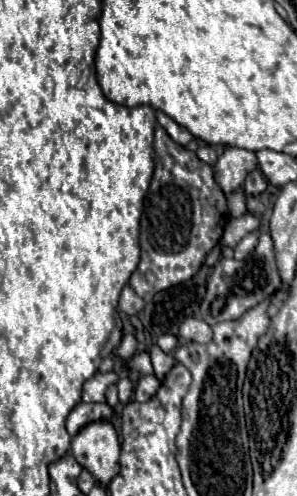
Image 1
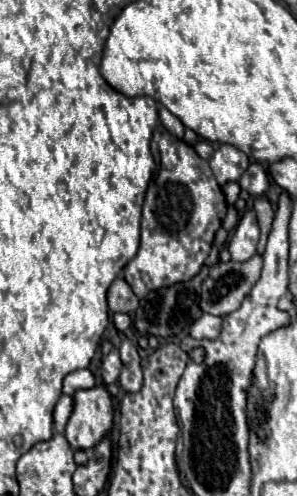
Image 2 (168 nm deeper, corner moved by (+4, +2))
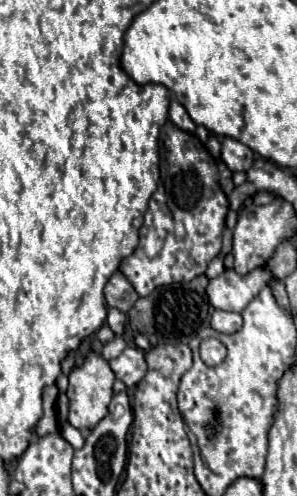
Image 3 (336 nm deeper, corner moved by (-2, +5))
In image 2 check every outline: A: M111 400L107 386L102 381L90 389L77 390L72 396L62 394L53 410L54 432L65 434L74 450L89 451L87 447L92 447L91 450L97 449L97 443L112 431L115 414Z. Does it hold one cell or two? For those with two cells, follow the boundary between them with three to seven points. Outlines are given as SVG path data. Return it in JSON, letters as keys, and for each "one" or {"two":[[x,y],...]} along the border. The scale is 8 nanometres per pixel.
{"A":{"two":[[72,396],[72,410],[64,426],[64,433]]}}

